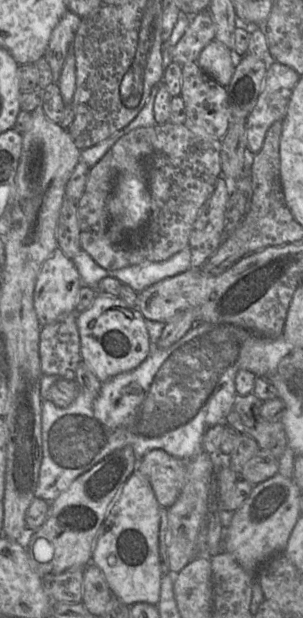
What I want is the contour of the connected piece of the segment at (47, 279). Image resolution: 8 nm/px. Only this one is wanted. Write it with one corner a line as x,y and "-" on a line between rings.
58,247
48,257
37,277
34,289
34,309
38,321
43,327
58,319
62,314
76,312
75,307
78,300
79,289
82,285
79,272
73,263

